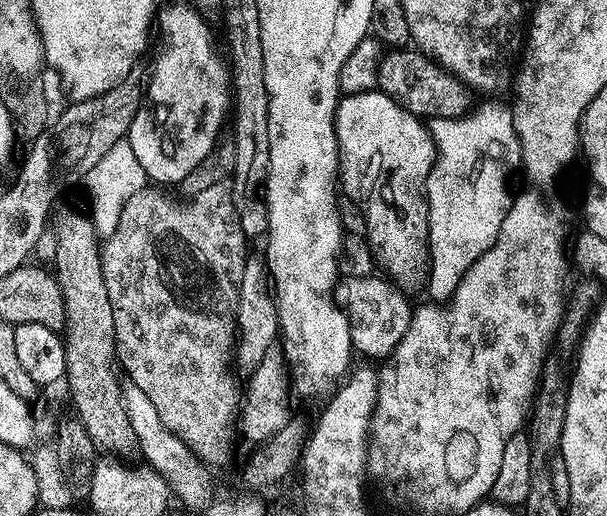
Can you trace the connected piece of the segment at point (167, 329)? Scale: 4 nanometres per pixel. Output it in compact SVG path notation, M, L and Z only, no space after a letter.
M146 187L132 193L120 211L116 230L107 235L101 245L101 271L105 279L105 291L109 291L109 303L113 307L115 352L122 372L124 369L126 376L133 383L137 383L137 387L141 387L141 391L145 391L149 399L153 399L153 407L157 407L161 423L165 423L165 427L173 431L173 435L180 437L199 456L200 461L212 466L223 465L231 457L231 436L234 435L235 429L237 433L237 418L241 413L241 389L239 393L239 385L231 374L231 355L233 359L233 350L237 345L239 285L242 283L242 273L246 269L249 256L249 238L243 233L239 215L233 207L233 199L226 188L206 189L190 199L180 199L181 201L167 193L170 192L159 187Z

